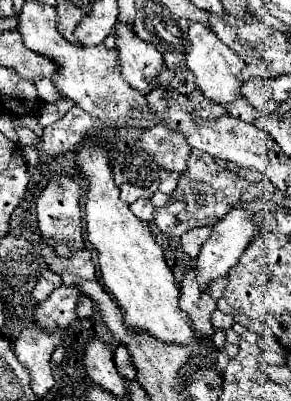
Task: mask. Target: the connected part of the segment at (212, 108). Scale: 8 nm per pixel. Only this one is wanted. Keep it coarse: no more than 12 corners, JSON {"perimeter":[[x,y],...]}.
{"perimeter":[[203,92],[187,98],[199,118],[219,118],[227,114],[223,106],[207,102]]}

